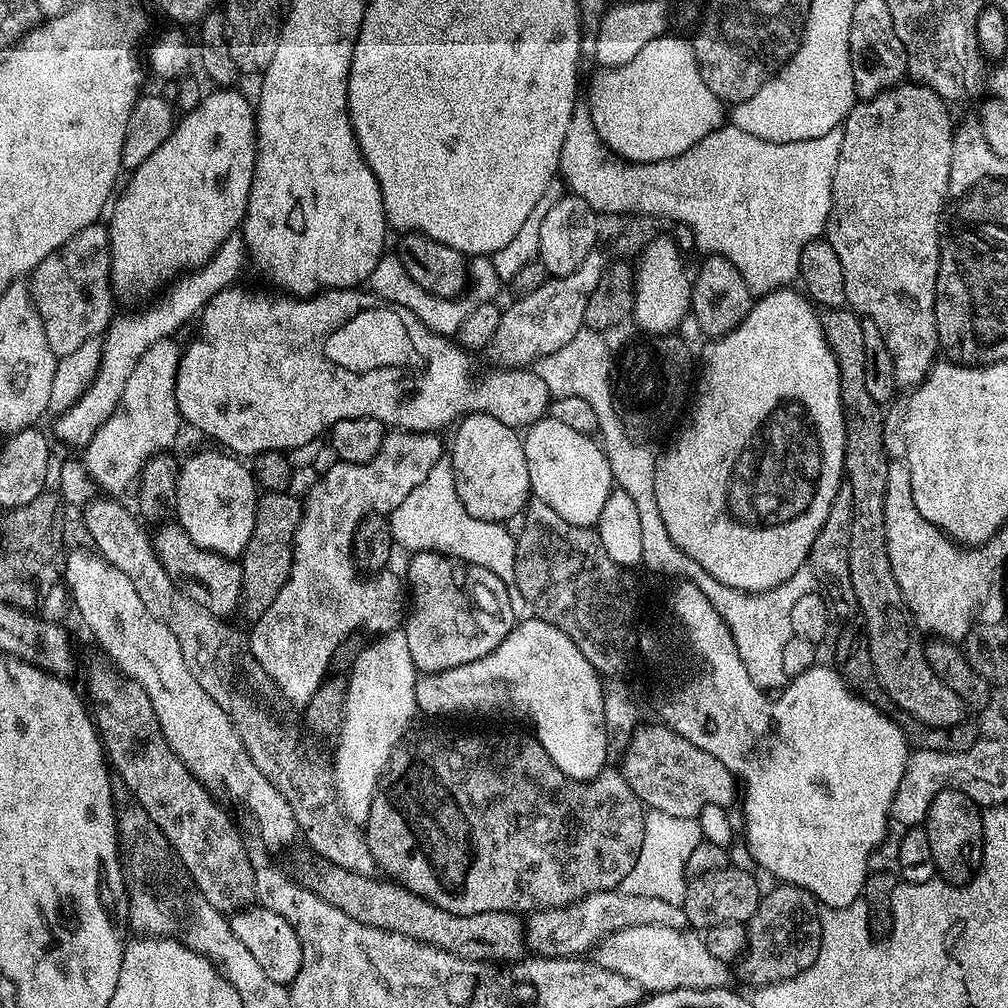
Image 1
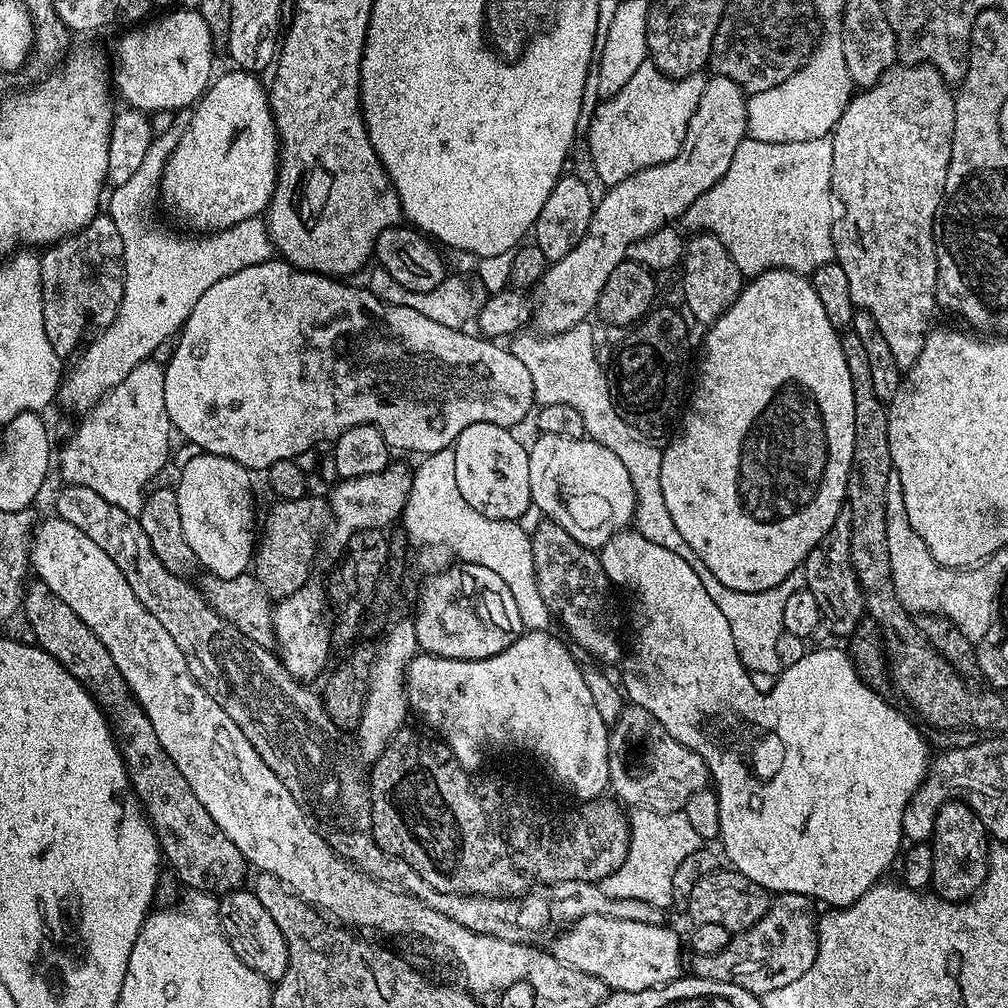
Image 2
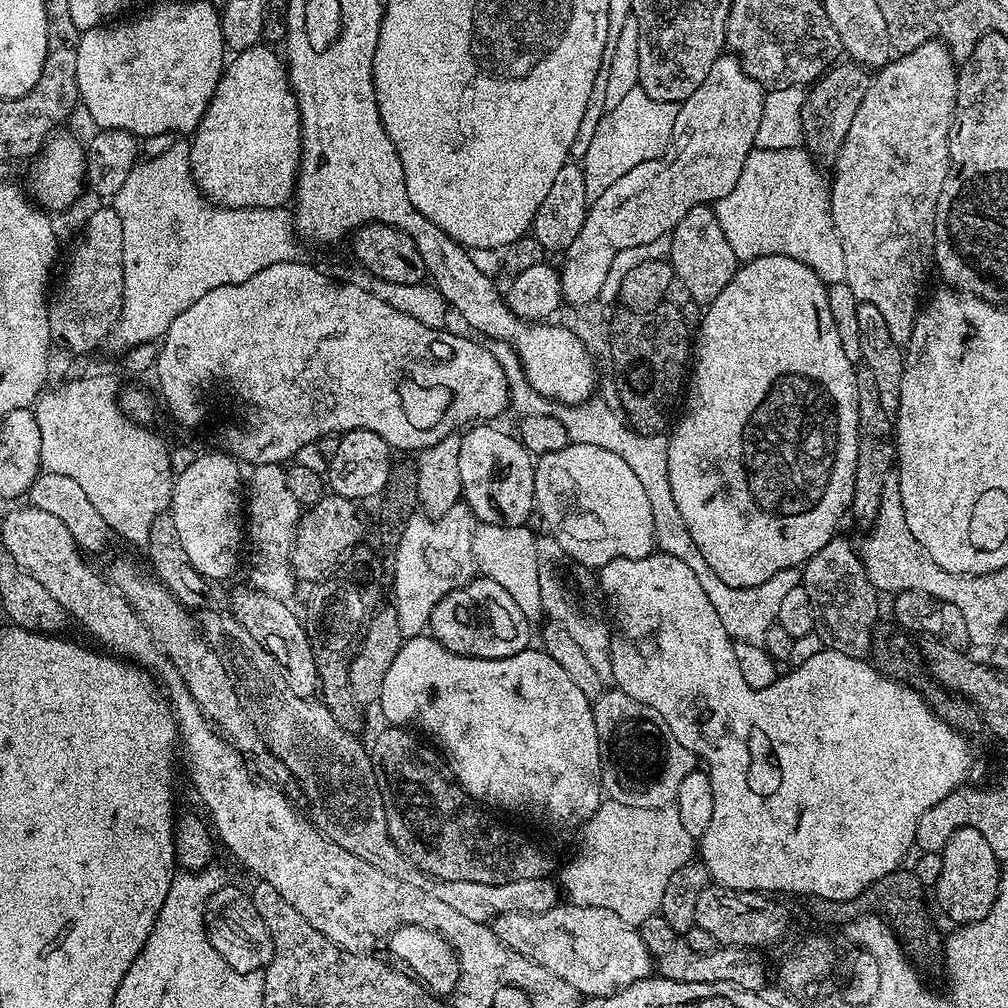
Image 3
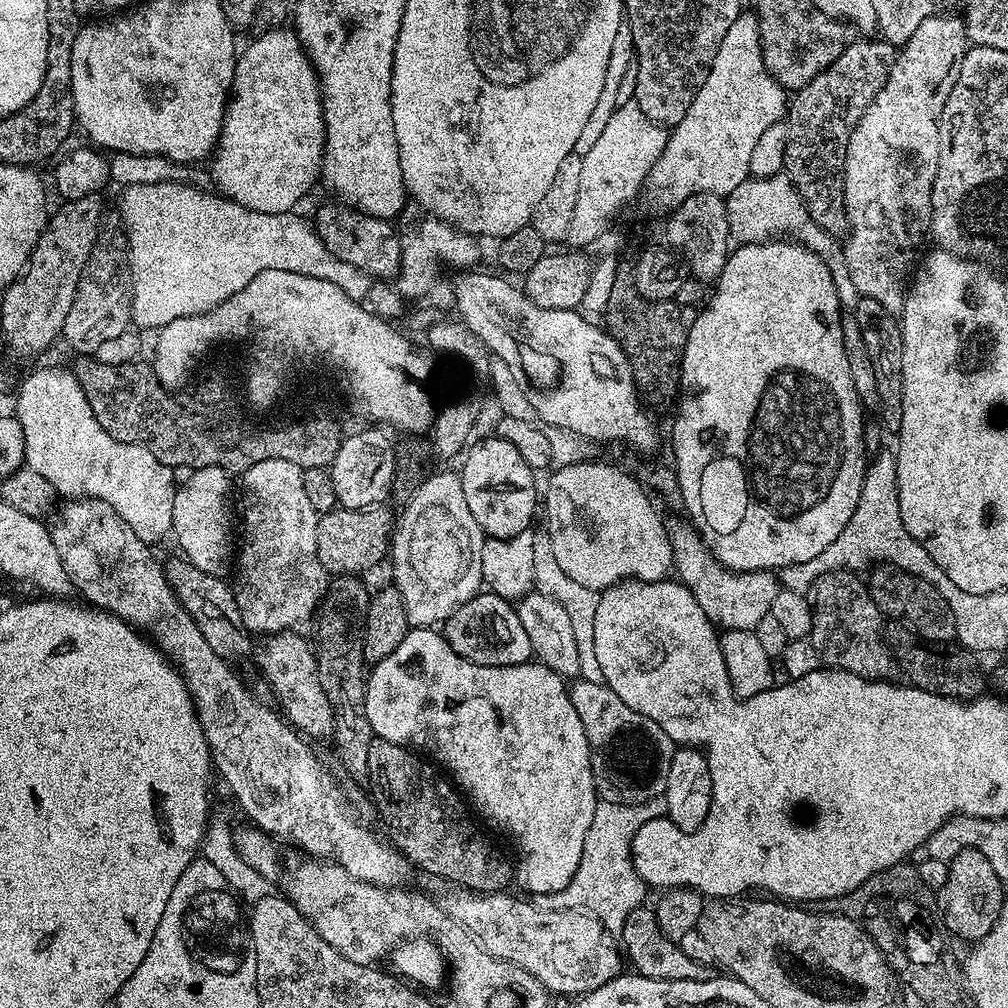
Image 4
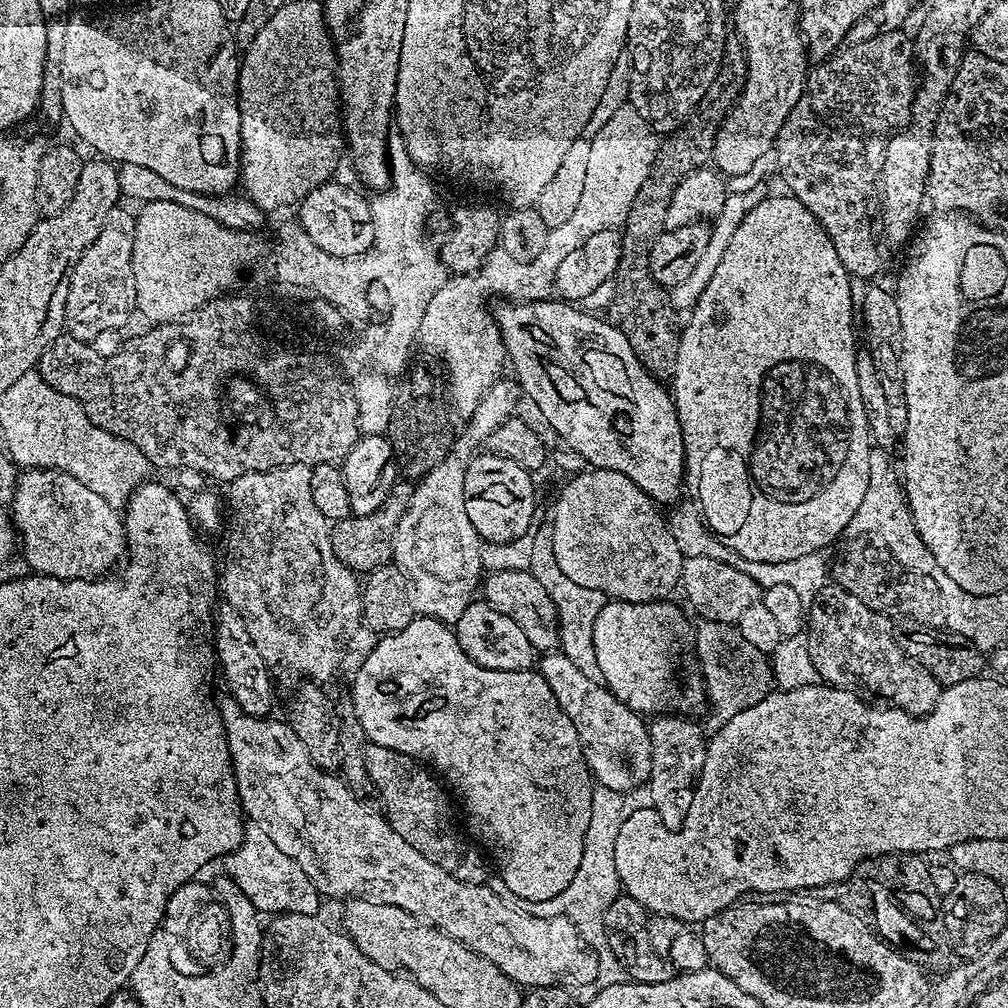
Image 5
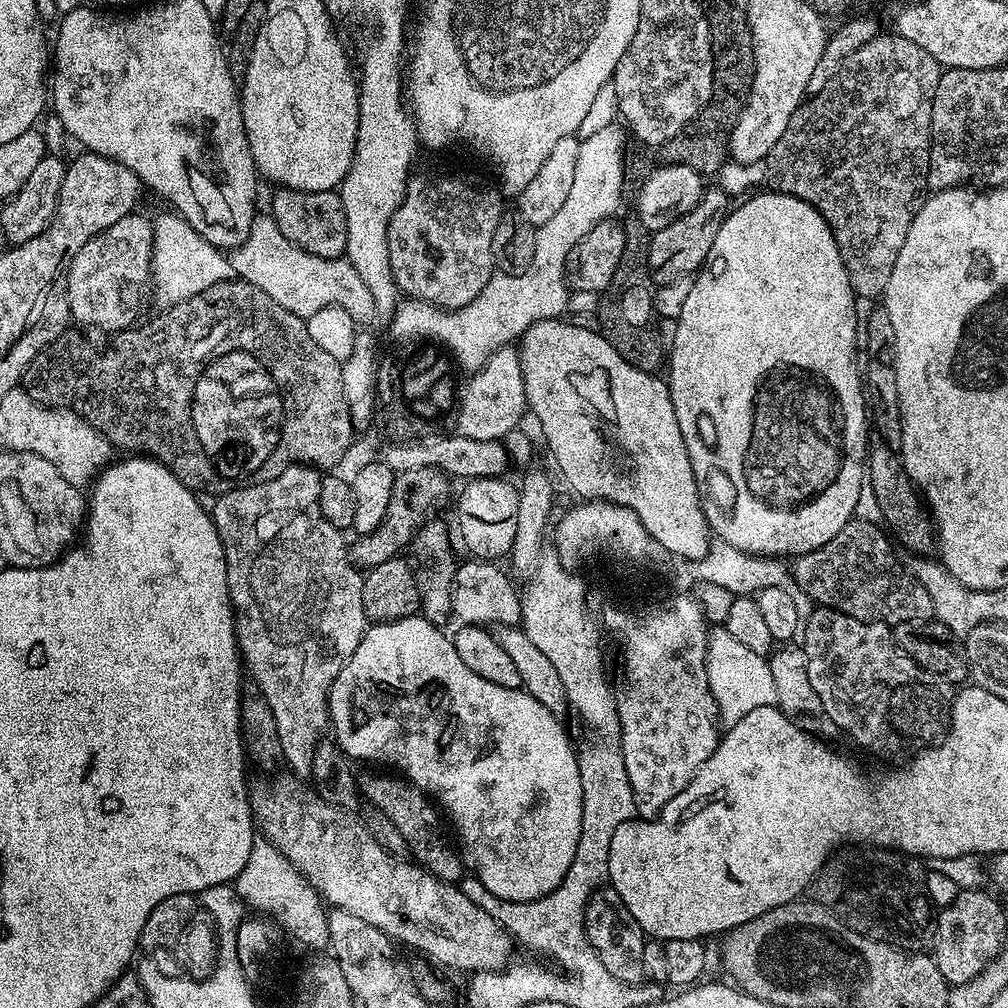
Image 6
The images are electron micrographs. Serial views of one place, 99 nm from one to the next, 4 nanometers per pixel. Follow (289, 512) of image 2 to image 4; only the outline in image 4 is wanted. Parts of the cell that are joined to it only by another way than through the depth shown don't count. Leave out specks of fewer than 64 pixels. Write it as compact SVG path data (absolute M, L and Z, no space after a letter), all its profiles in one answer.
M387 503L365 508L341 508L323 513L318 520L316 541L322 566L330 574L364 574L390 552L394 512Z

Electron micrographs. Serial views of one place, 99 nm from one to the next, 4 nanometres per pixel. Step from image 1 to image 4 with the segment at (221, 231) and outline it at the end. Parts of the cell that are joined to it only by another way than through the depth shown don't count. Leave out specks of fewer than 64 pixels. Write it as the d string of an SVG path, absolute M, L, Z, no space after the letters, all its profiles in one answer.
M272 26L261 31L264 33L245 52L243 49L239 53L236 73L230 89L230 99L224 110L222 130L216 143L216 151L210 157L210 173L215 191L221 196L227 196L238 206L246 206L246 210L258 210L258 214L282 214L293 211L297 207L295 204L321 179L320 163L324 157L324 111L320 102L320 79L316 76L308 55L304 53L304 48L300 45L300 39L296 37L295 31L288 29L287 32L286 29L287 27L284 26Z

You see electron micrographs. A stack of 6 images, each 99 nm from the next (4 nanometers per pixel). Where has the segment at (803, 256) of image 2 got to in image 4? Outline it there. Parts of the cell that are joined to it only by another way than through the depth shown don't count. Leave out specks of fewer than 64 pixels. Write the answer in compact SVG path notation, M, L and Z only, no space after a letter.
M782 174L746 179L742 182L742 186L738 186L738 190L734 190L726 197L726 203L728 231L733 241L740 244L763 244L766 240L795 238L826 262L834 281L834 288L838 293L841 309L846 312L855 309L859 296L846 267L843 249L835 237L813 222L808 207L797 194L796 189L792 187L790 179Z

